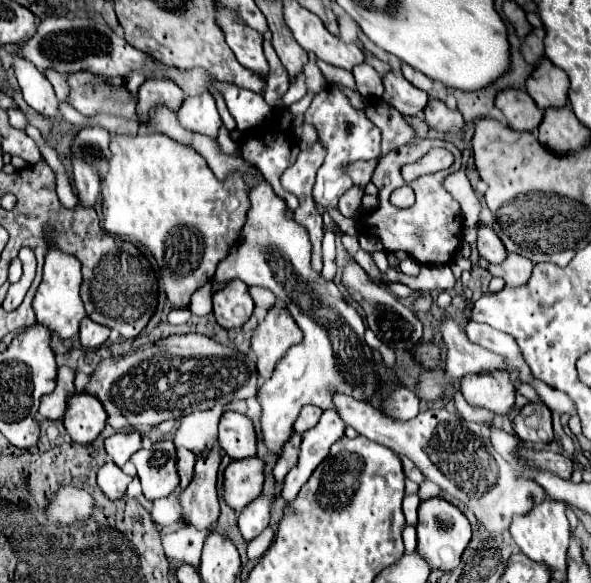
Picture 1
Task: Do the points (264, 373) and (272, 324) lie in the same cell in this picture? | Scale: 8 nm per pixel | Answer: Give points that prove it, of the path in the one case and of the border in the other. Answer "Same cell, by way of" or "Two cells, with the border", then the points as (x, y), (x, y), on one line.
Same cell, by way of (272, 349)

